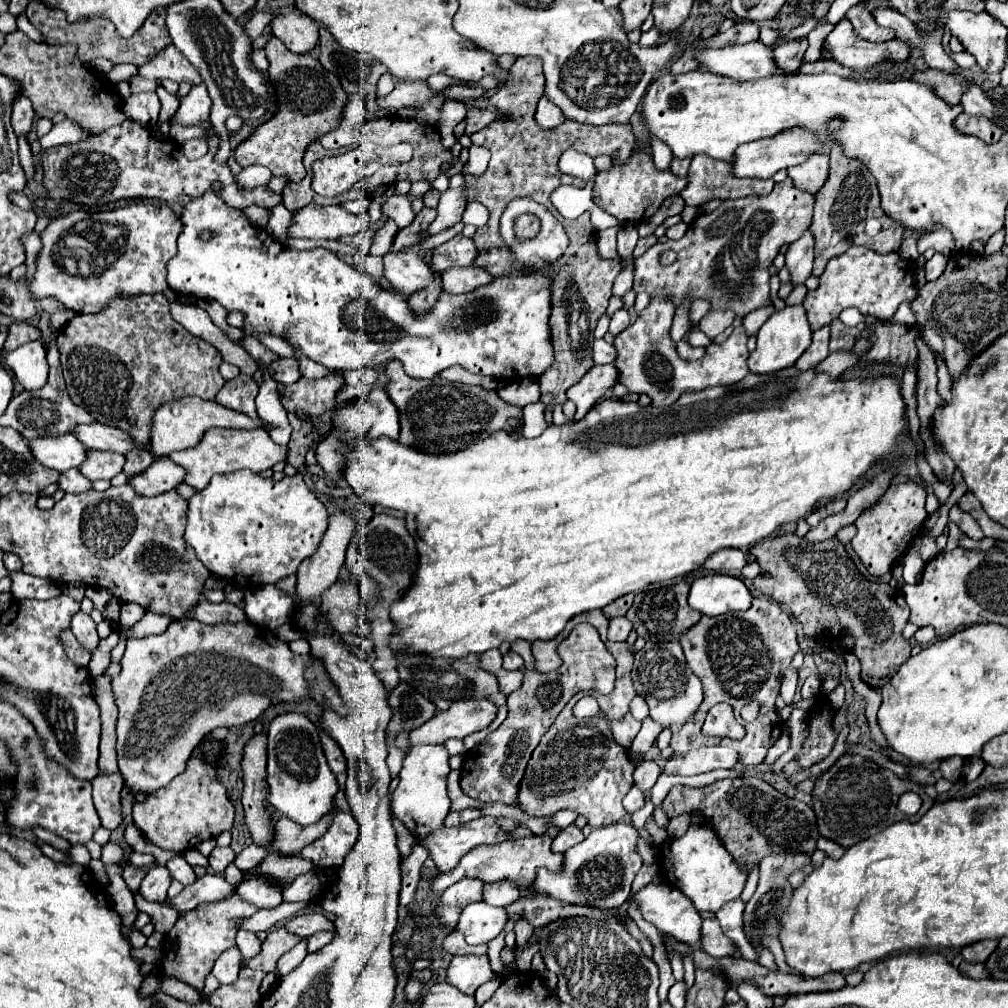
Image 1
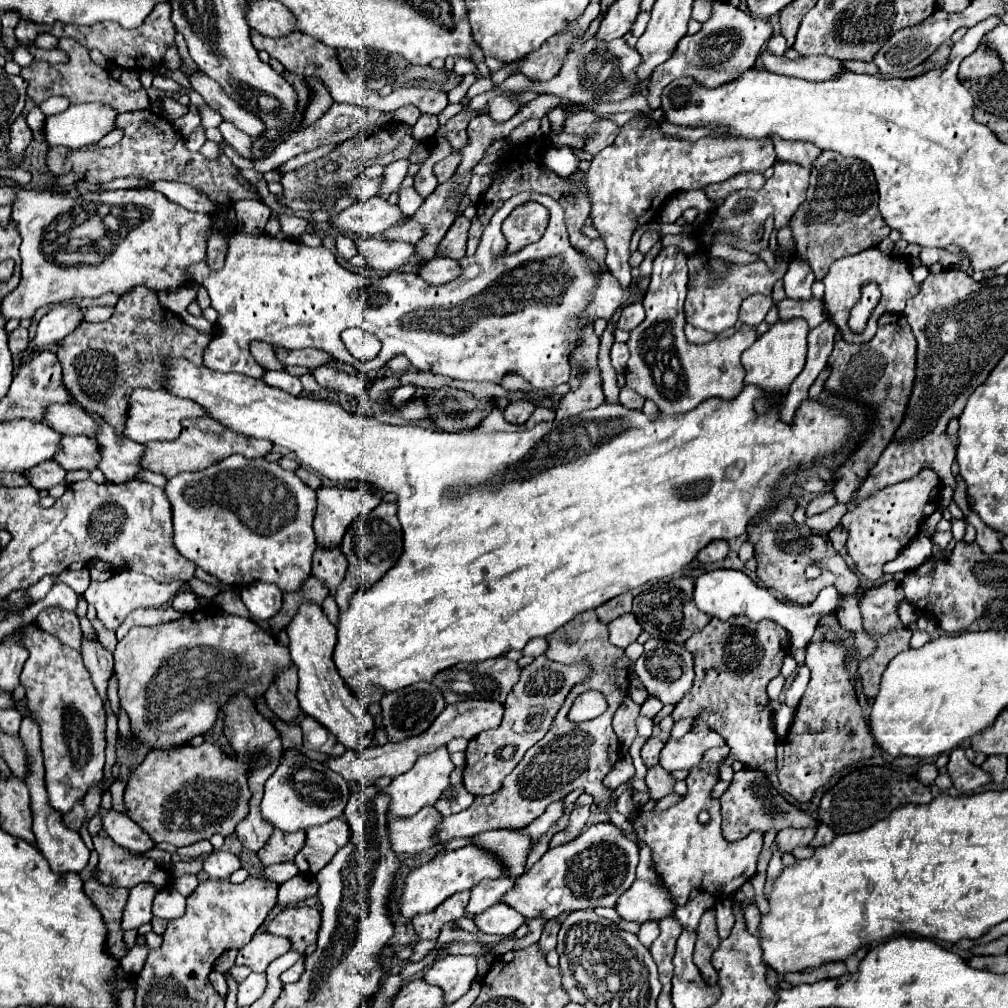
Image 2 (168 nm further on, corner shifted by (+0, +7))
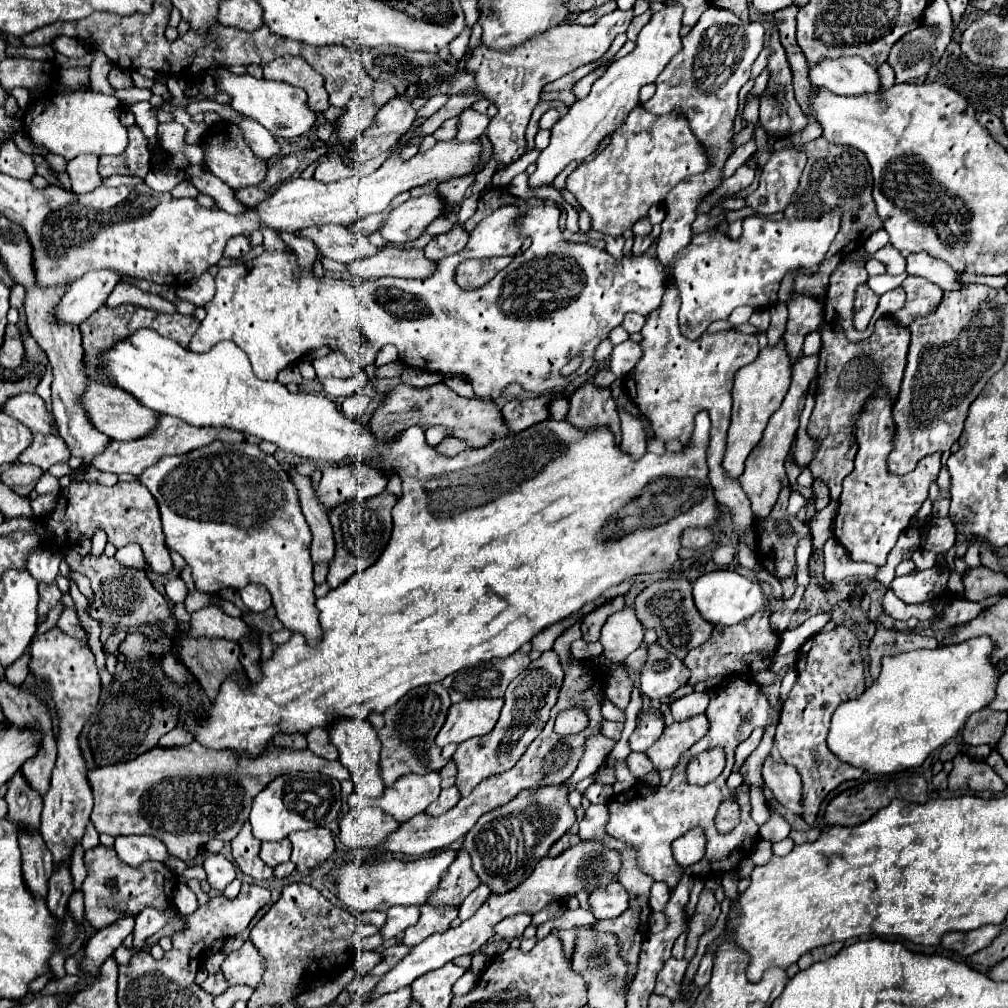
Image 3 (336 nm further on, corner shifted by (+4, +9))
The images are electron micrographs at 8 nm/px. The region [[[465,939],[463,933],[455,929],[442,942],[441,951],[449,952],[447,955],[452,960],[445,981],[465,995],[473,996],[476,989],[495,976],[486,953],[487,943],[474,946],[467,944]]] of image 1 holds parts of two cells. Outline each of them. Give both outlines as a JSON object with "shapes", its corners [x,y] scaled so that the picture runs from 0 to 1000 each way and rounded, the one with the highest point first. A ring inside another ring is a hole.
{"shapes":[[[[452,923],[445,927],[440,935],[438,935],[438,943],[445,944],[443,947],[450,948],[450,947],[481,947],[483,946],[483,936],[476,937],[476,938],[465,938],[461,934],[461,930],[459,926]]],[[[450,947],[445,949],[444,969],[441,973],[453,979],[461,987],[469,988],[472,981],[487,971],[490,963],[486,959],[486,949],[479,947]]]]}

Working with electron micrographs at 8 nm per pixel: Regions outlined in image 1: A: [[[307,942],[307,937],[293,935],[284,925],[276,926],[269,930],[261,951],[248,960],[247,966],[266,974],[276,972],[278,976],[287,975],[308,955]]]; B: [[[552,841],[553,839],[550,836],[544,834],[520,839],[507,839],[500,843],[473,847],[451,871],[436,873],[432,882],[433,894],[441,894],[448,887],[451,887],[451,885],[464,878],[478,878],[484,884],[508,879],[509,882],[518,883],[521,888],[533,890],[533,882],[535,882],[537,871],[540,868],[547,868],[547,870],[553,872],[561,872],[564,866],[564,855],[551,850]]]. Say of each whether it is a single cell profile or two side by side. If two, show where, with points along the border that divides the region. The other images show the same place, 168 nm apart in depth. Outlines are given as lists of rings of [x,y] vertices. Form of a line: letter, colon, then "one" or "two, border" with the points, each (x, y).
A: two, border (301, 938), (275, 963), (276, 971)
B: one

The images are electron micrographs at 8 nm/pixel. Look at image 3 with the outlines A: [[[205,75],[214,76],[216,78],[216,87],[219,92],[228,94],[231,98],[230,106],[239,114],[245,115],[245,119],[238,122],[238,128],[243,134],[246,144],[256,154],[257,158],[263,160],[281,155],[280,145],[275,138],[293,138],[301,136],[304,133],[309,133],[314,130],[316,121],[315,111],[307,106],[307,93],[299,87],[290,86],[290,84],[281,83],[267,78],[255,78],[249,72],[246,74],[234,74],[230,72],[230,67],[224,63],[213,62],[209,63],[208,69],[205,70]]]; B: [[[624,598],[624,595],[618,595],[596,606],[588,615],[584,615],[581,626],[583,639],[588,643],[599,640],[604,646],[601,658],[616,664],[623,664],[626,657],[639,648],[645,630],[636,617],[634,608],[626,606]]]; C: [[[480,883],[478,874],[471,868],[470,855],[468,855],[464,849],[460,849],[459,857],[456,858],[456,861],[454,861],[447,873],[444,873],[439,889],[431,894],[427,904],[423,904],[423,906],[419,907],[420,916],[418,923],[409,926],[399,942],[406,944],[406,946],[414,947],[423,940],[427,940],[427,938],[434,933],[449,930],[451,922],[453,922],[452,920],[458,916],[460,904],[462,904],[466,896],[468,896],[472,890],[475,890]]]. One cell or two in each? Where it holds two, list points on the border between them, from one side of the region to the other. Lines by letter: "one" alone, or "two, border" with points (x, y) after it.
A: two, border (245, 116), (249, 115), (261, 123), (274, 138)
B: two, border (626, 606), (615, 611), (605, 620), (599, 639)
C: two, border (427, 904), (456, 905), (458, 907)

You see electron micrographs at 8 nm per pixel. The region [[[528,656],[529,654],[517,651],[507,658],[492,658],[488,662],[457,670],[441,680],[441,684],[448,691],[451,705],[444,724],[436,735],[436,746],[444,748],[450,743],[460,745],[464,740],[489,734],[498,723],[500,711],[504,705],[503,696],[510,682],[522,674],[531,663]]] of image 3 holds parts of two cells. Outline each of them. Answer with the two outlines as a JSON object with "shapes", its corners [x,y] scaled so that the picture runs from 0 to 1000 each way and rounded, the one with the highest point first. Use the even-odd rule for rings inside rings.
{"shapes":[[[[517,646],[503,653],[488,653],[438,675],[447,697],[468,692],[499,692],[506,677],[518,669],[527,658],[525,649]]],[[[468,692],[447,697],[440,718],[433,729],[433,740],[456,739],[460,734],[485,728],[494,717],[499,699],[499,692]]]]}

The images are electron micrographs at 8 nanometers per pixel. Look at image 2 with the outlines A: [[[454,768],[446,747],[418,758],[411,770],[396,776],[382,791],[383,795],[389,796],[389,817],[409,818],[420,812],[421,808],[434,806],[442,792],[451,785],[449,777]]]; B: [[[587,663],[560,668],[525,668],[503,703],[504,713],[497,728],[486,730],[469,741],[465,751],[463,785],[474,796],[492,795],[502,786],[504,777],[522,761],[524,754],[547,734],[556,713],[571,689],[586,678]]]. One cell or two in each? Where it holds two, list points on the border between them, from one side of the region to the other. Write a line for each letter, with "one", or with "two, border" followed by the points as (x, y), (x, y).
A: one
B: one

